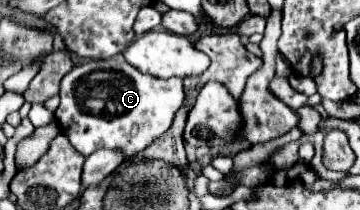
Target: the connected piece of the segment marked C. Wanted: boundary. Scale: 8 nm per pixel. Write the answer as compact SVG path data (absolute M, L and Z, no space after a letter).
M123 58L115 60L89 60L85 64L75 66L61 80L61 104L55 110L55 120L61 126L61 132L69 138L69 142L83 154L89 156L99 148L121 150L125 160L133 158L149 144L153 144L173 122L175 112L181 108L185 92L181 78L155 78L141 74L137 68L131 68Z

